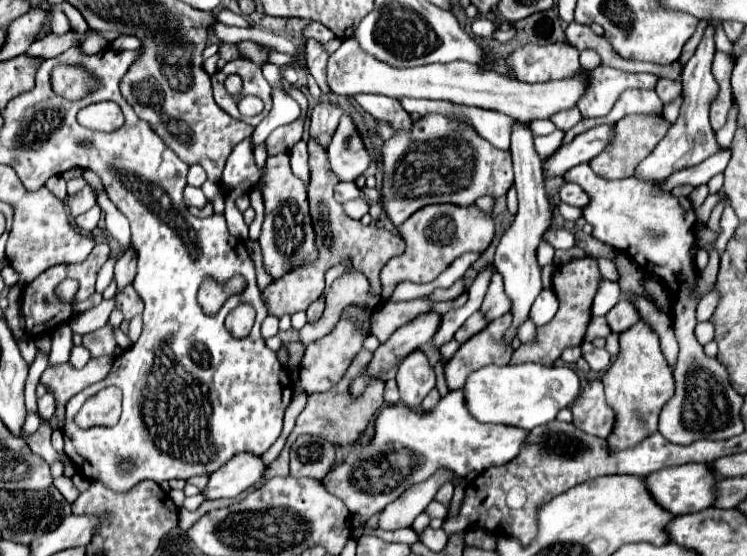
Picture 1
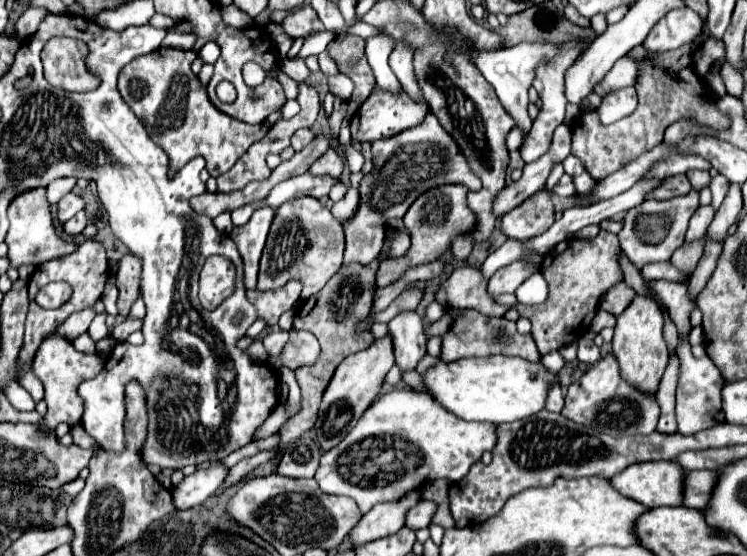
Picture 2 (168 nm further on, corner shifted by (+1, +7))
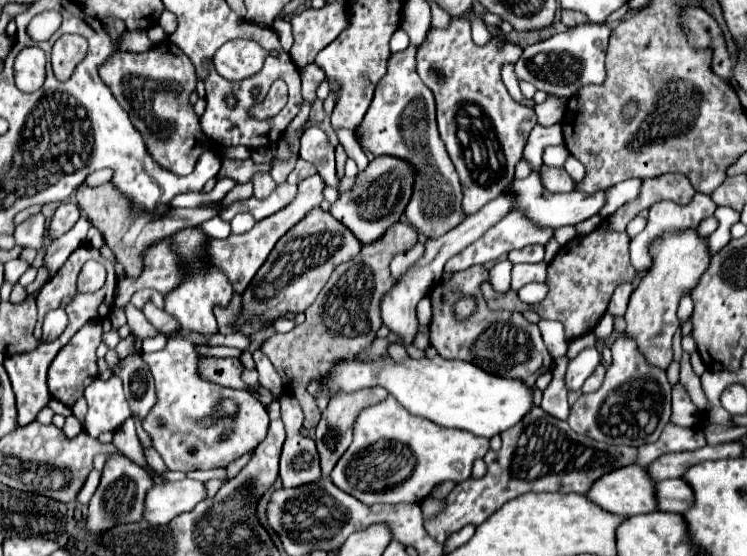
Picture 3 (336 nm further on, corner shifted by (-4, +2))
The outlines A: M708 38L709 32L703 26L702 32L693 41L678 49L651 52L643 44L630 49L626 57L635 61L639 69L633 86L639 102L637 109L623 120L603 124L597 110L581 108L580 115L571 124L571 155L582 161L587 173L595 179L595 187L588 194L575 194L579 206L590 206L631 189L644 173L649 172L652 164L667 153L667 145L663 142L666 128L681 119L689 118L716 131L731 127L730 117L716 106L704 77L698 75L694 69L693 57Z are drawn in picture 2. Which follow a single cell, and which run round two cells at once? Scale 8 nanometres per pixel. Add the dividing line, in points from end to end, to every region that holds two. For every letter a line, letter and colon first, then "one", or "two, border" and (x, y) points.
A: two, border (663, 142), (629, 161), (595, 182)

